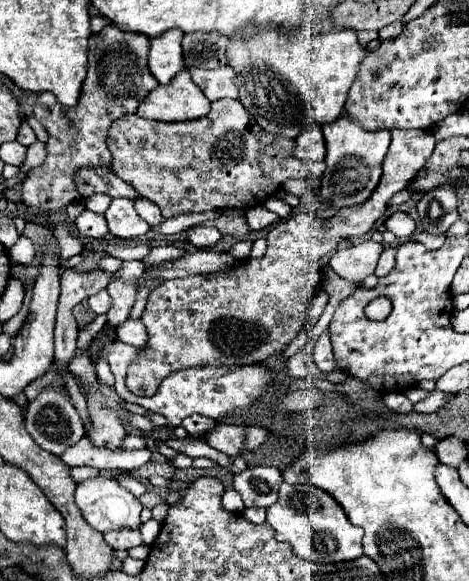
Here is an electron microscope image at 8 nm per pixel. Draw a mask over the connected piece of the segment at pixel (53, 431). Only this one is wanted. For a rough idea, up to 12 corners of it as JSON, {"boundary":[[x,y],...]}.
{"boundary":[[57,390],[25,410],[43,450],[61,456],[85,436],[77,410]]}

